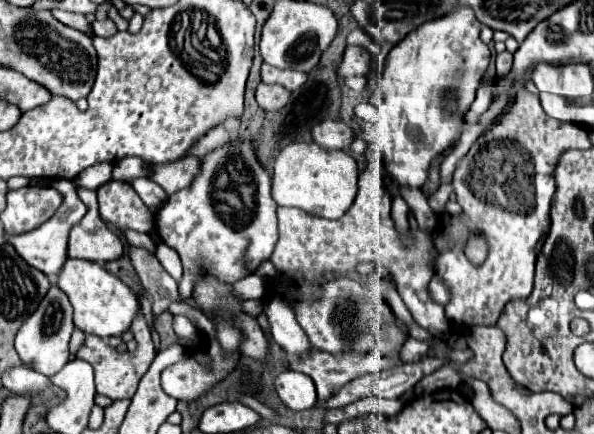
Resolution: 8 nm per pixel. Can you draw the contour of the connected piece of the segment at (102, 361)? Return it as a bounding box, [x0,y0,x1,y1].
[77,315,155,399]

